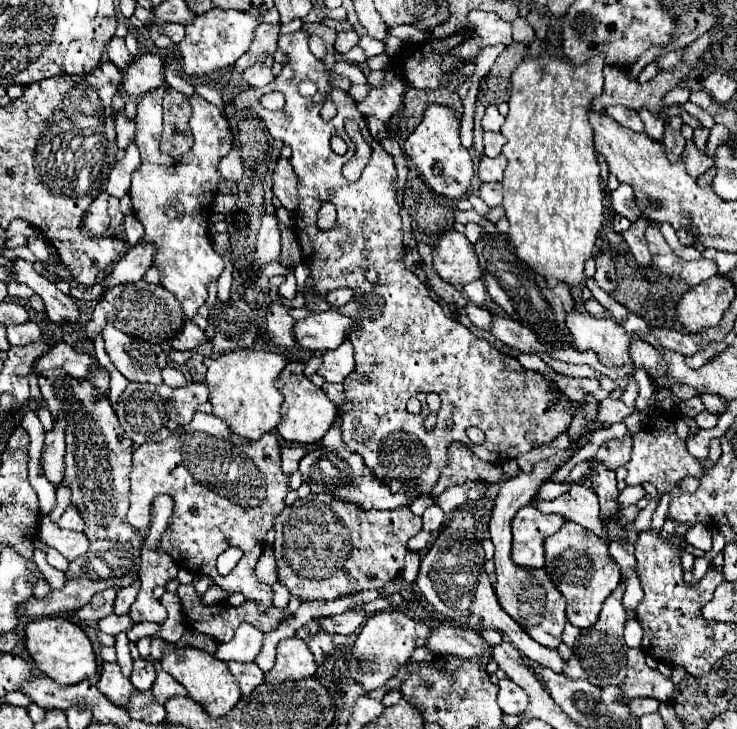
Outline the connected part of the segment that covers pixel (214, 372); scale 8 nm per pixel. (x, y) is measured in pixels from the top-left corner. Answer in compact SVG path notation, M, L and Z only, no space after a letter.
M238 349L214 359L206 373L212 413L224 419L236 435L250 441L258 441L264 433L274 431L280 423L282 407L282 393L276 389L276 379L286 365L286 357L256 349Z

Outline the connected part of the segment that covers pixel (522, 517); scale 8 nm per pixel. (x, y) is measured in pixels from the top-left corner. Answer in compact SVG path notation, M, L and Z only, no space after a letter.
M522 507L512 519L512 559L522 567L544 567L544 539L558 533L566 523L562 515L546 515L534 507Z

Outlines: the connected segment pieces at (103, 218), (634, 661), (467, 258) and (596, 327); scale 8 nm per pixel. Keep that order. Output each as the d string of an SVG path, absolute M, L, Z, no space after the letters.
M104 191L102 195L98 195L98 199L94 199L90 209L84 213L84 225L92 235L104 235L108 229L108 223L110 223L108 199L110 195Z
M628 649L626 659L626 679L622 681L622 691L626 699L636 697L654 697L658 701L670 701L676 695L676 685L660 675L658 669L650 669L644 661L644 653L640 649Z
M448 231L438 237L438 243L434 245L434 269L444 281L458 287L482 275L472 243L458 231Z
M572 311L566 317L566 327L572 333L572 347L578 351L594 351L600 363L608 367L630 367L634 371L634 363L630 359L630 339L642 339L638 333L628 333L618 321L612 317L596 319L586 311Z

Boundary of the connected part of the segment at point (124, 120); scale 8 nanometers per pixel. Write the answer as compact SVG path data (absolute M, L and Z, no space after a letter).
M122 111L122 113L116 117L116 133L118 133L116 145L118 145L120 149L126 149L126 147L134 141L136 131L138 131L138 129L136 129L136 119L128 119L126 113Z

